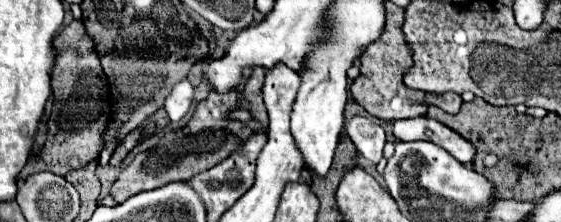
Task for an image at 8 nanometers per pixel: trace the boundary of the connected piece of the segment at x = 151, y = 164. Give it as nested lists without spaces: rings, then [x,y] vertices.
[[[253,68],[253,74],[249,76],[249,80],[245,84],[243,94],[239,94],[239,92],[229,92],[225,96],[209,94],[207,100],[199,102],[191,120],[183,128],[167,132],[159,140],[157,146],[153,146],[151,150],[147,150],[143,154],[137,154],[133,158],[133,162],[121,170],[121,174],[117,176],[117,180],[109,192],[115,200],[115,204],[121,204],[123,200],[127,200],[133,194],[161,188],[173,180],[191,180],[191,176],[205,172],[205,170],[213,168],[215,164],[219,164],[221,160],[225,160],[251,134],[251,130],[245,128],[243,124],[227,120],[227,114],[231,112],[231,108],[245,106],[245,108],[249,108],[249,112],[253,114],[255,120],[259,120],[263,126],[267,126],[267,110],[263,106],[263,96],[261,96],[263,80],[265,80],[265,70]]]

